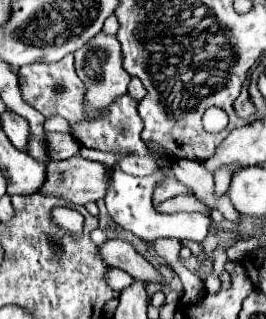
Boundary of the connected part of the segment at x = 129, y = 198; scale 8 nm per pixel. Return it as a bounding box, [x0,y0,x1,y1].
[105,165,211,243]

